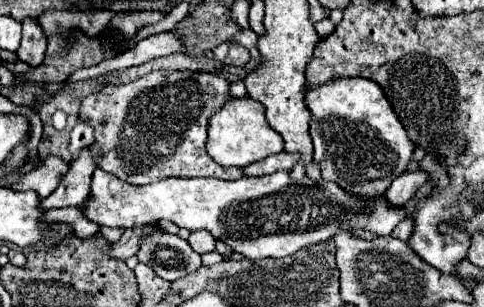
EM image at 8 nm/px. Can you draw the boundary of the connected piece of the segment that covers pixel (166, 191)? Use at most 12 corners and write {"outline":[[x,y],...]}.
{"outline":[[92,173],[96,225],[168,219],[248,259],[338,229],[390,235],[404,209],[330,181],[262,177],[128,185]]}

